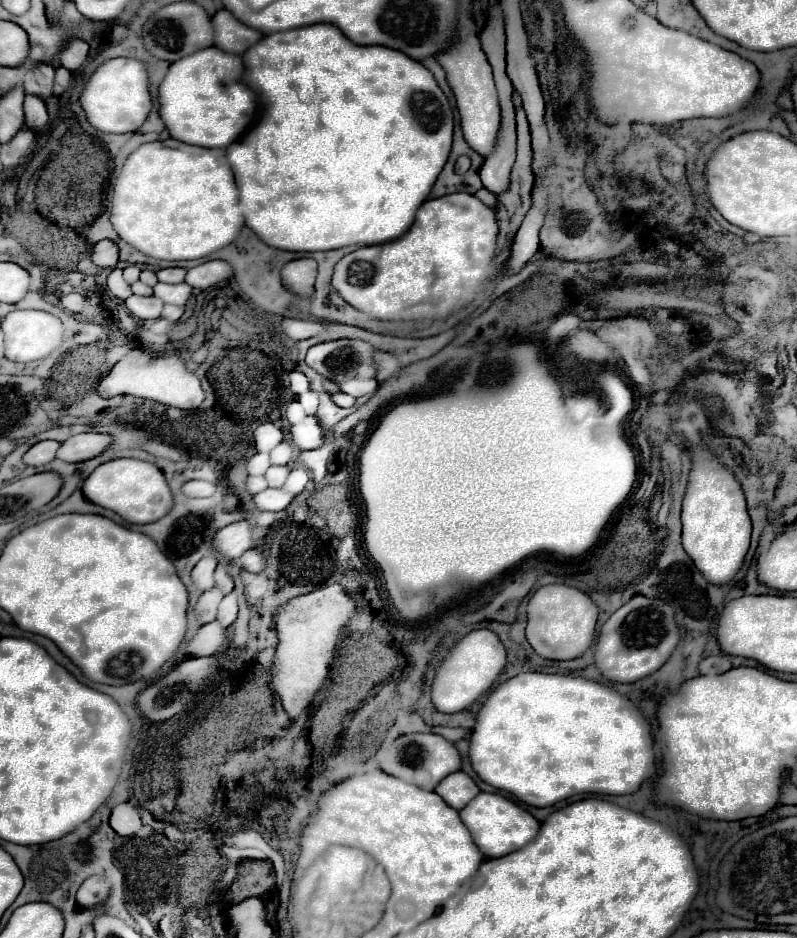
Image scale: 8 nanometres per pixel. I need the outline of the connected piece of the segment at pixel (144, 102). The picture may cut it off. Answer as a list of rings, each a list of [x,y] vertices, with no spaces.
[[[113,58],[103,62],[89,78],[81,94],[81,106],[91,126],[101,132],[137,132],[153,108],[149,94],[149,74],[145,64],[137,58]]]

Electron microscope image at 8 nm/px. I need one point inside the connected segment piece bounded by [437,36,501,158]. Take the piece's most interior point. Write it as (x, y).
(469, 73)

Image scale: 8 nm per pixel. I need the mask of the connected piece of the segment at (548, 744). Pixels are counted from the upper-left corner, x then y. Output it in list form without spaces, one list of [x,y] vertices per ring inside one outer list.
[[[527,672],[527,674],[519,674],[511,680],[507,680],[505,684],[499,684],[489,698],[485,700],[483,708],[477,714],[477,724],[473,728],[473,736],[471,736],[471,748],[469,748],[469,756],[471,756],[471,764],[473,770],[479,774],[481,780],[485,780],[487,784],[507,790],[513,796],[517,796],[521,802],[529,804],[529,806],[553,806],[559,800],[565,800],[569,796],[575,796],[575,792],[581,794],[633,794],[637,792],[647,780],[653,780],[657,776],[655,770],[655,740],[651,734],[651,724],[647,722],[647,718],[643,716],[641,708],[637,704],[633,704],[627,696],[619,694],[615,688],[611,688],[609,684],[601,684],[595,680],[587,680],[581,676],[563,676],[563,674],[539,674],[539,672]]]

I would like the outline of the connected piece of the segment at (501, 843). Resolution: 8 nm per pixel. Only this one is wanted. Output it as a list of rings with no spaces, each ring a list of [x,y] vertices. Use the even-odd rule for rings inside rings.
[[[481,792],[459,814],[461,814],[463,824],[469,828],[475,844],[485,854],[485,858],[507,856],[509,852],[517,852],[525,844],[533,842],[539,834],[539,828],[541,828],[541,822],[537,818],[533,818],[525,808],[517,806],[515,802],[511,802],[509,798],[505,798],[501,794]]]

